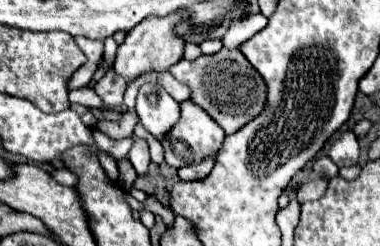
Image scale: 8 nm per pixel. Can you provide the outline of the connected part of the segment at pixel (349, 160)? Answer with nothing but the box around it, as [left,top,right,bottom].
[327,132,359,166]

